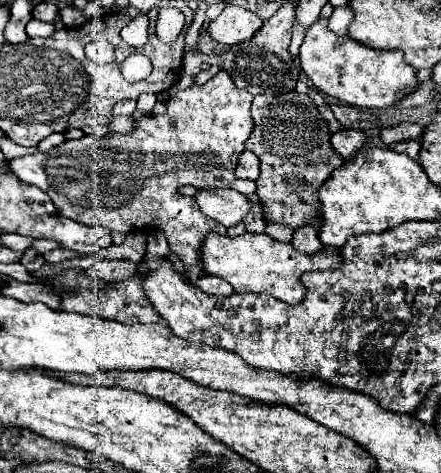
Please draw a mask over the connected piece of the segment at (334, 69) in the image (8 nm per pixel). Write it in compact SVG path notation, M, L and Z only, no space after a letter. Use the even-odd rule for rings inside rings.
M318 19L308 27L300 45L300 63L316 89L340 99L342 103L366 109L390 107L414 93L420 85L416 69L404 61L402 51L376 51L348 36L338 37L328 29L328 19Z

